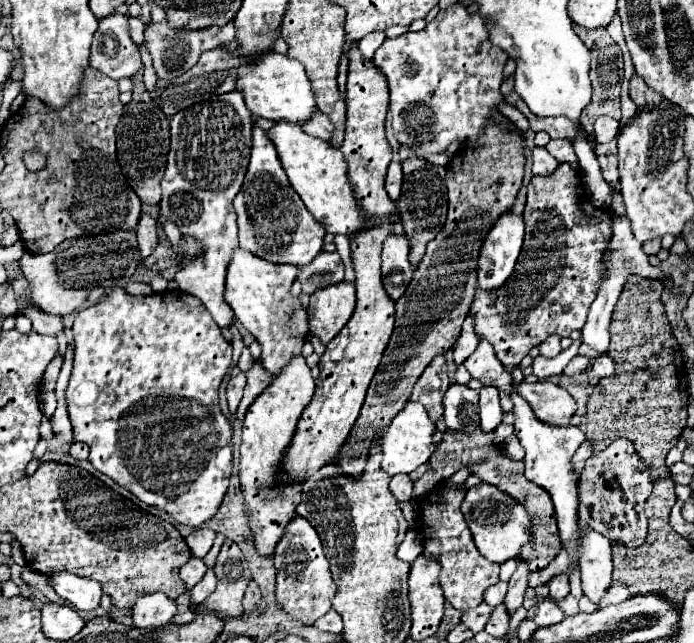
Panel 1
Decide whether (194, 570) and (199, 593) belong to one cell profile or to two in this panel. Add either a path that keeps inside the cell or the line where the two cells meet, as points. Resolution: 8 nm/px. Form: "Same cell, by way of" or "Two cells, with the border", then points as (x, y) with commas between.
Two cells, with the border (192, 591), (192, 588), (194, 588), (194, 586), (198, 584), (200, 580), (202, 580), (204, 574), (206, 574), (206, 572), (209, 569)

